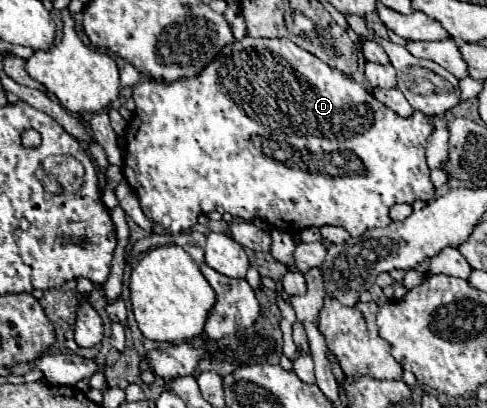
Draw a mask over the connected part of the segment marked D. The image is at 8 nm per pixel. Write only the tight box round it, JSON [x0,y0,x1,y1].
[122,38,434,236]

